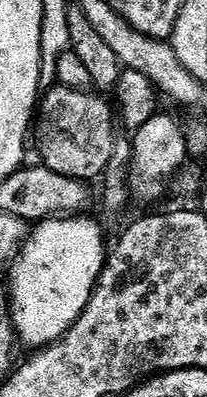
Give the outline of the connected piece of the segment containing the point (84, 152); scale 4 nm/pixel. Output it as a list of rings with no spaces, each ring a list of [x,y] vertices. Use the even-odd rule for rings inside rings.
[[[59,84],[53,87],[49,94],[47,91],[39,99],[38,113],[34,118],[34,142],[36,138],[36,150],[40,153],[39,161],[50,172],[58,172],[58,176],[91,183],[92,178],[99,179],[103,175],[106,164],[110,164],[110,152],[114,152],[114,140],[118,133],[117,127],[112,127],[112,110],[104,99],[107,97],[87,90],[66,88]]]

